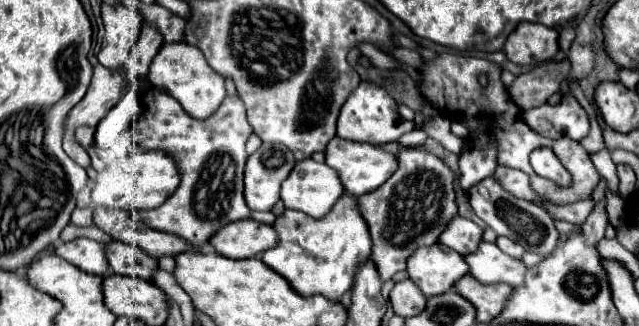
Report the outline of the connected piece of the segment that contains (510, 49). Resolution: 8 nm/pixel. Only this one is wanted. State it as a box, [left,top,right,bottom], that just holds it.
[504,23,558,65]

